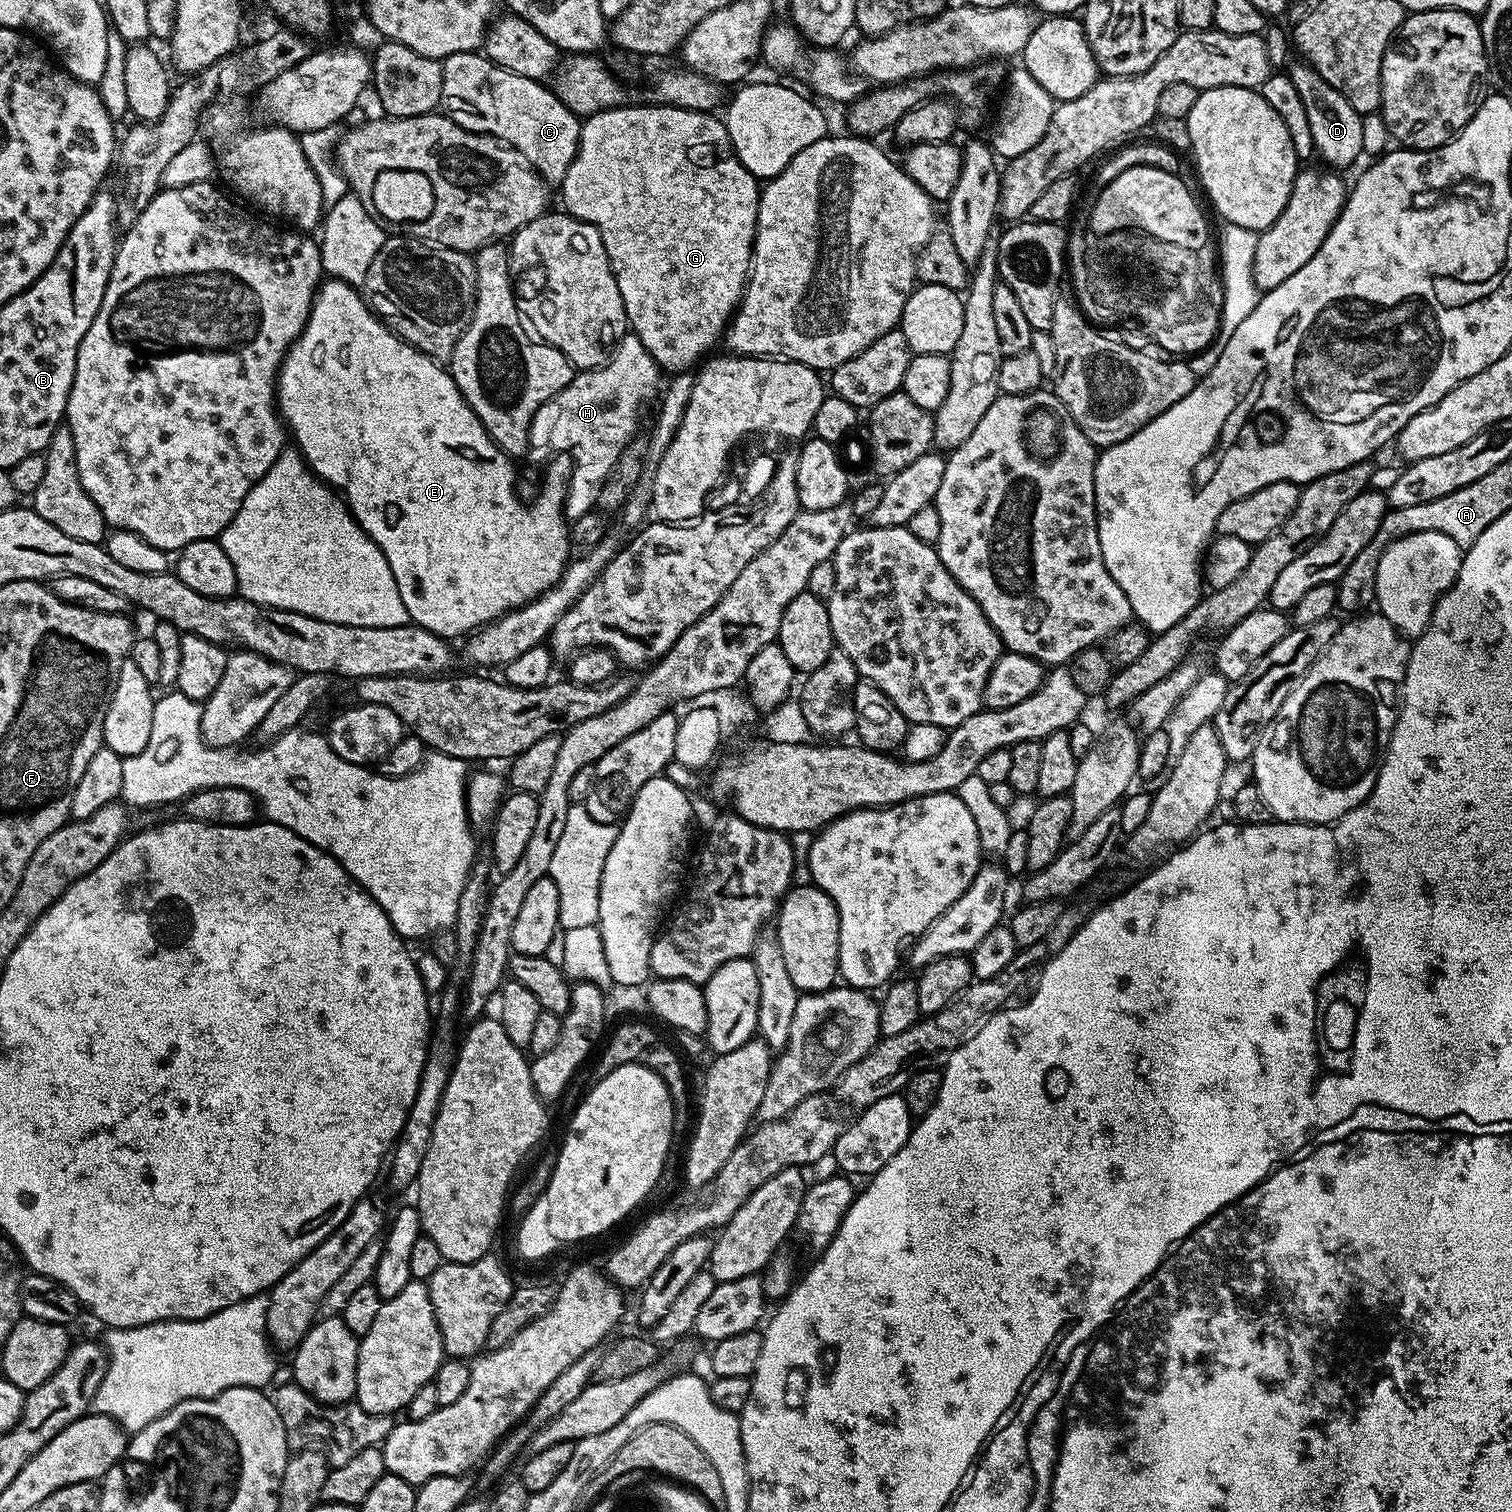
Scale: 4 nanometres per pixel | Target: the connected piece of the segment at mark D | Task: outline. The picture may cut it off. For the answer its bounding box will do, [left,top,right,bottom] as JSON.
[1286,62,1365,170]

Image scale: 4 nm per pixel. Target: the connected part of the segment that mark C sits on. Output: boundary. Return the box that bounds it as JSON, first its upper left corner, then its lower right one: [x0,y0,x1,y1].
[440,51,581,186]

